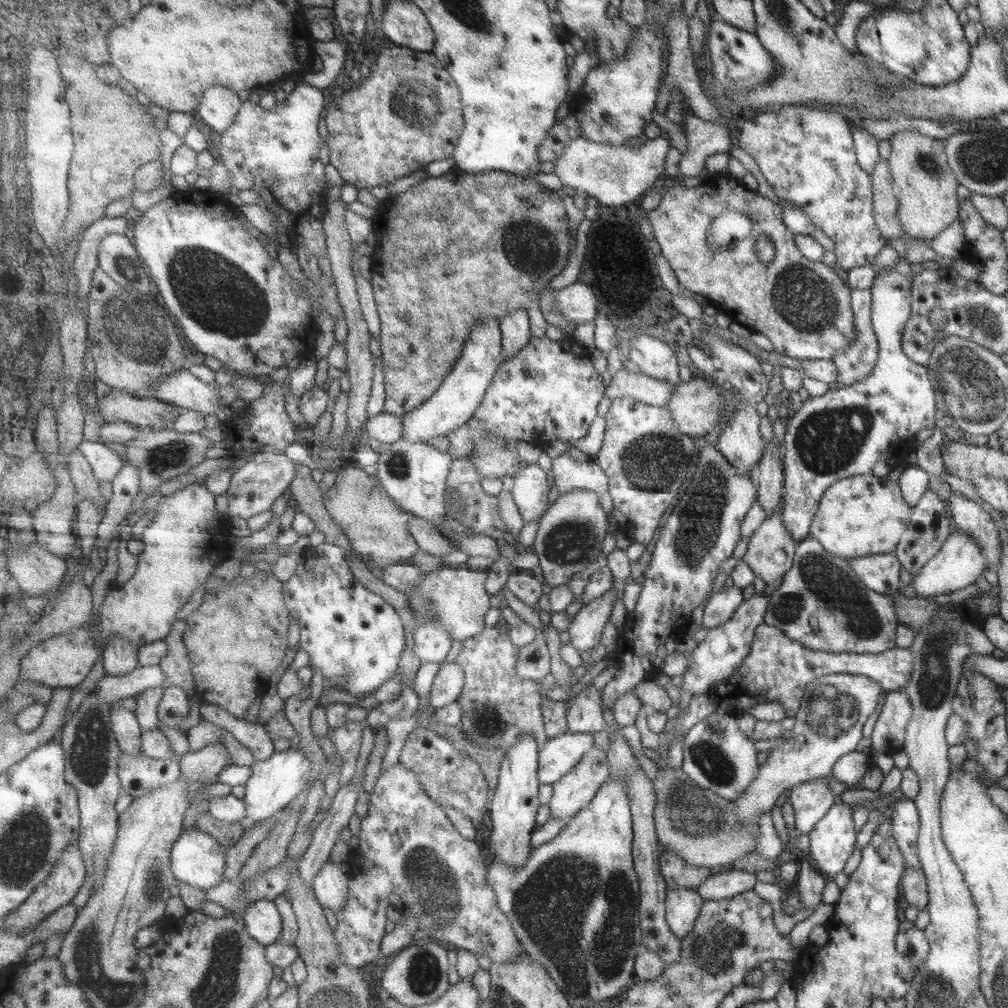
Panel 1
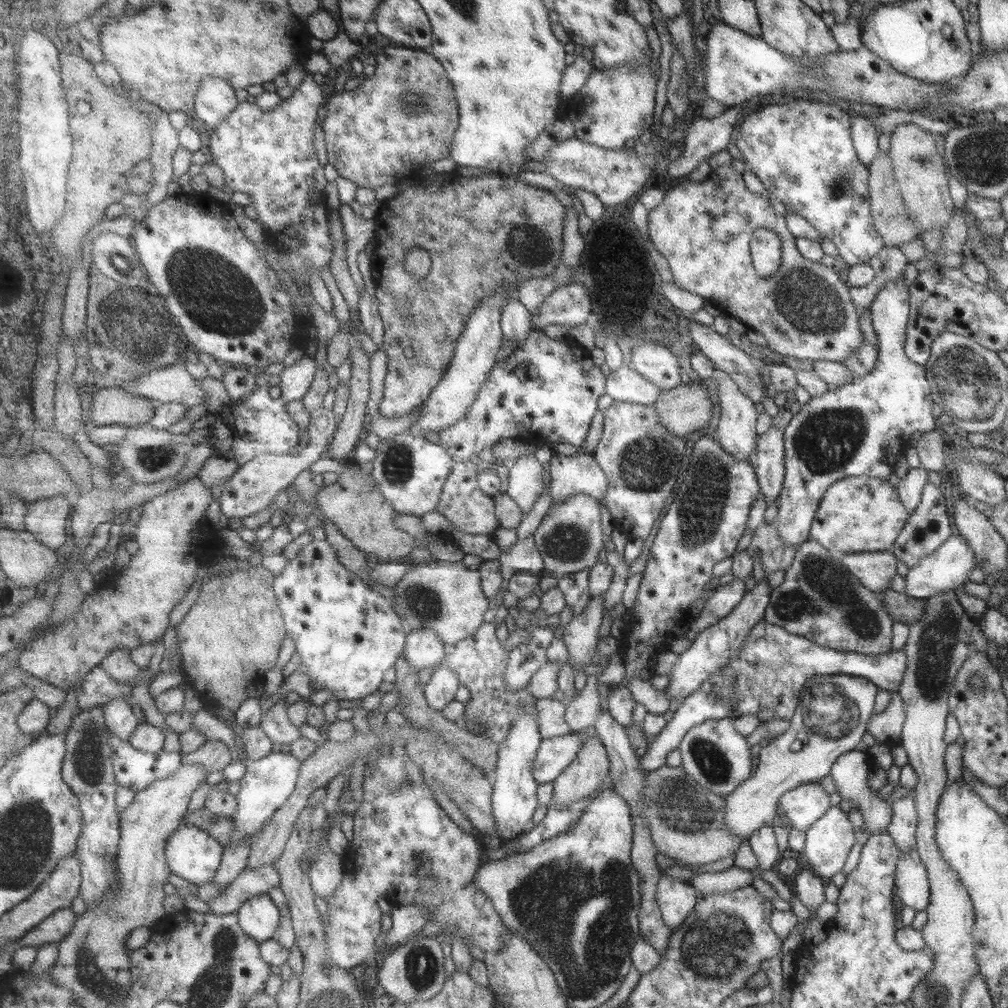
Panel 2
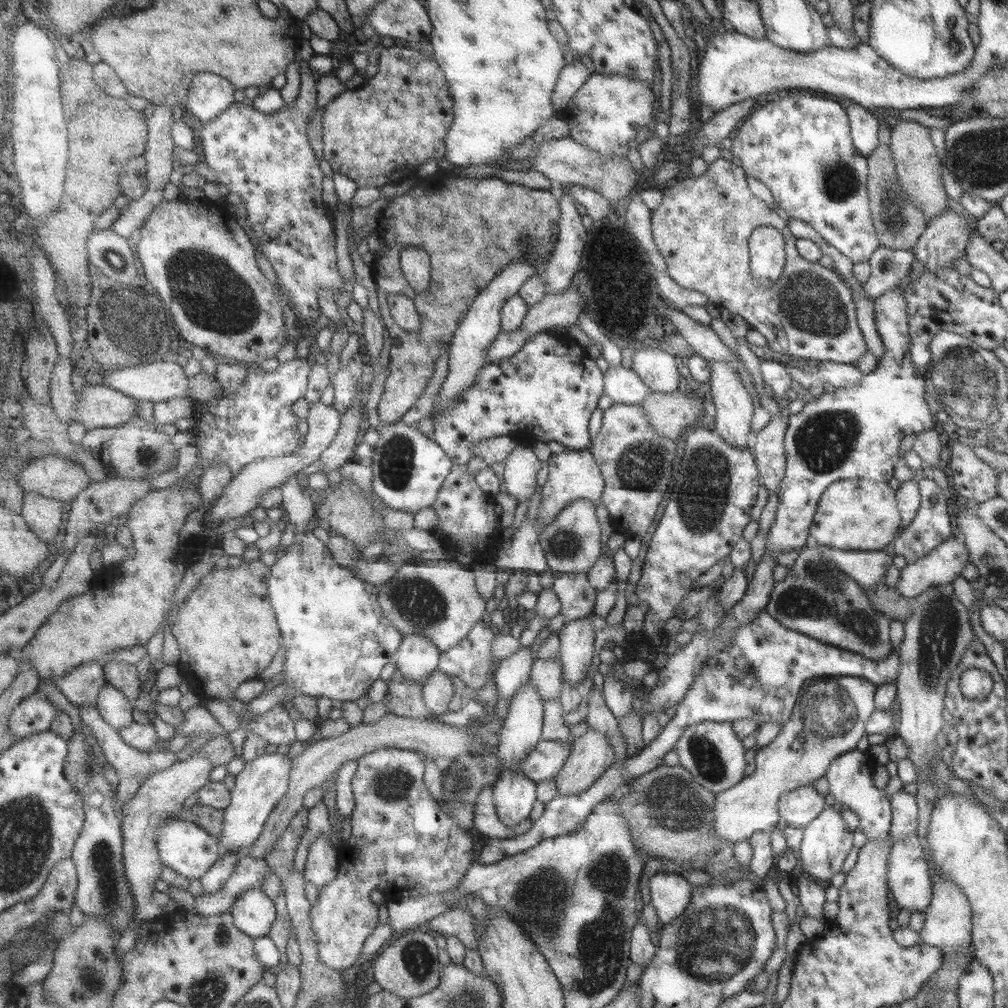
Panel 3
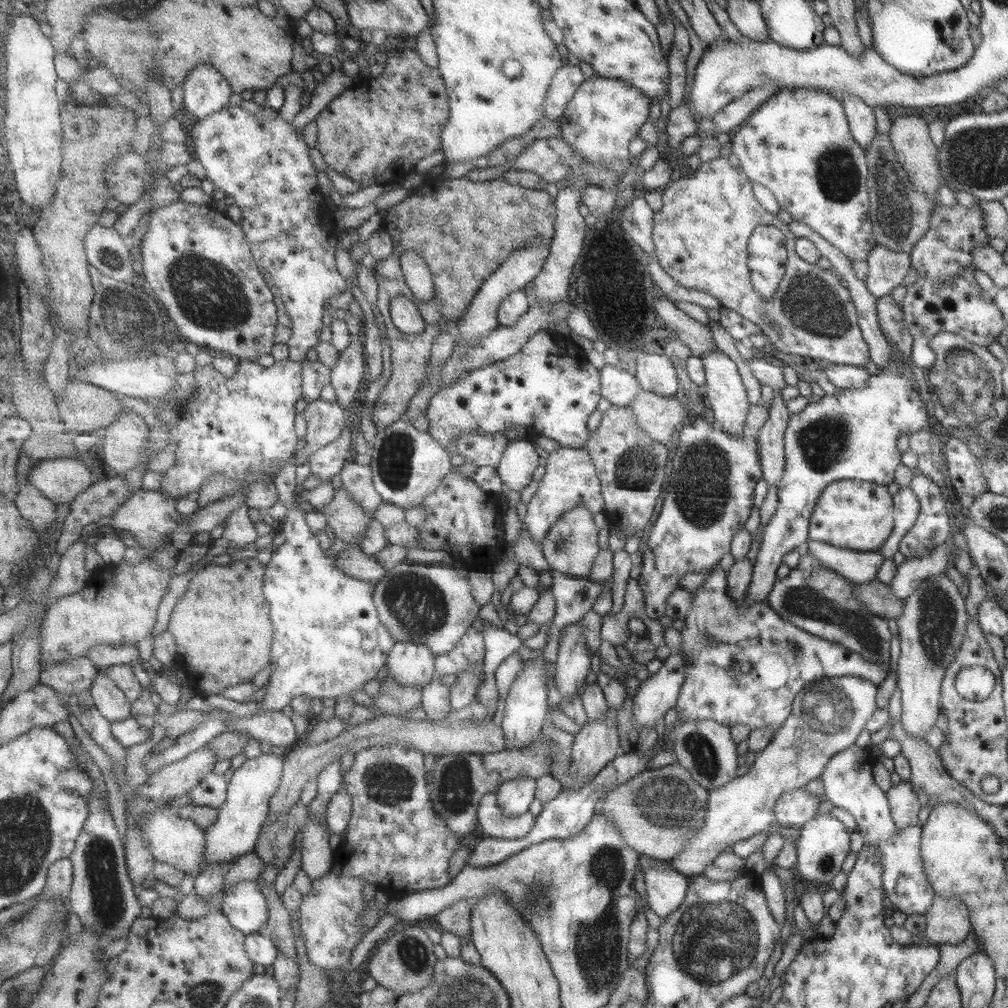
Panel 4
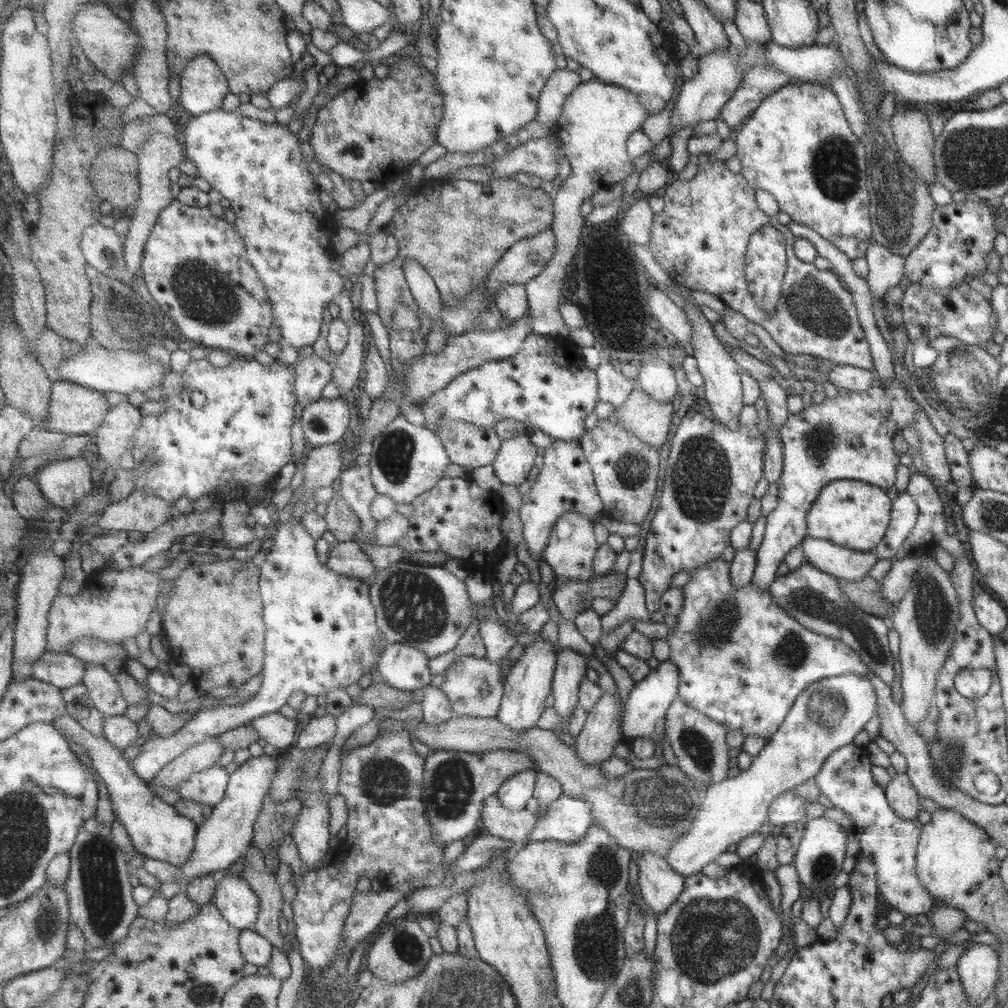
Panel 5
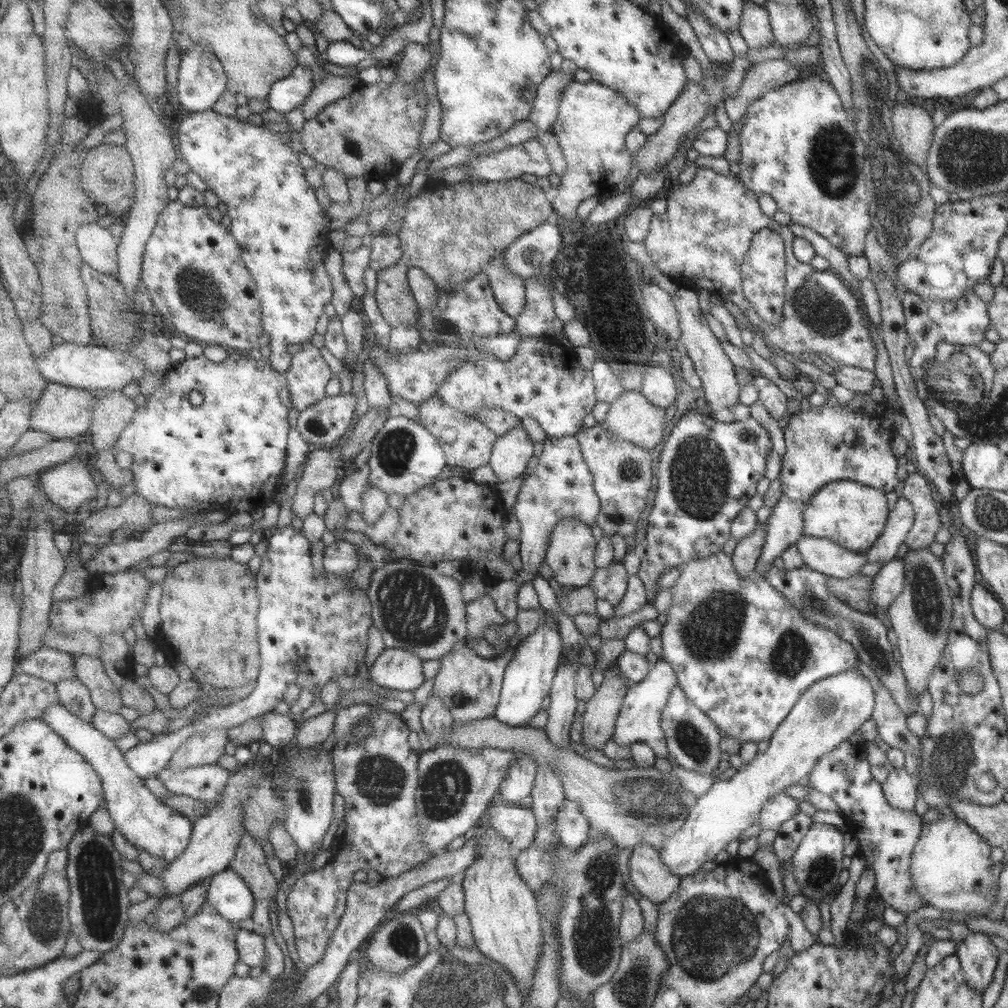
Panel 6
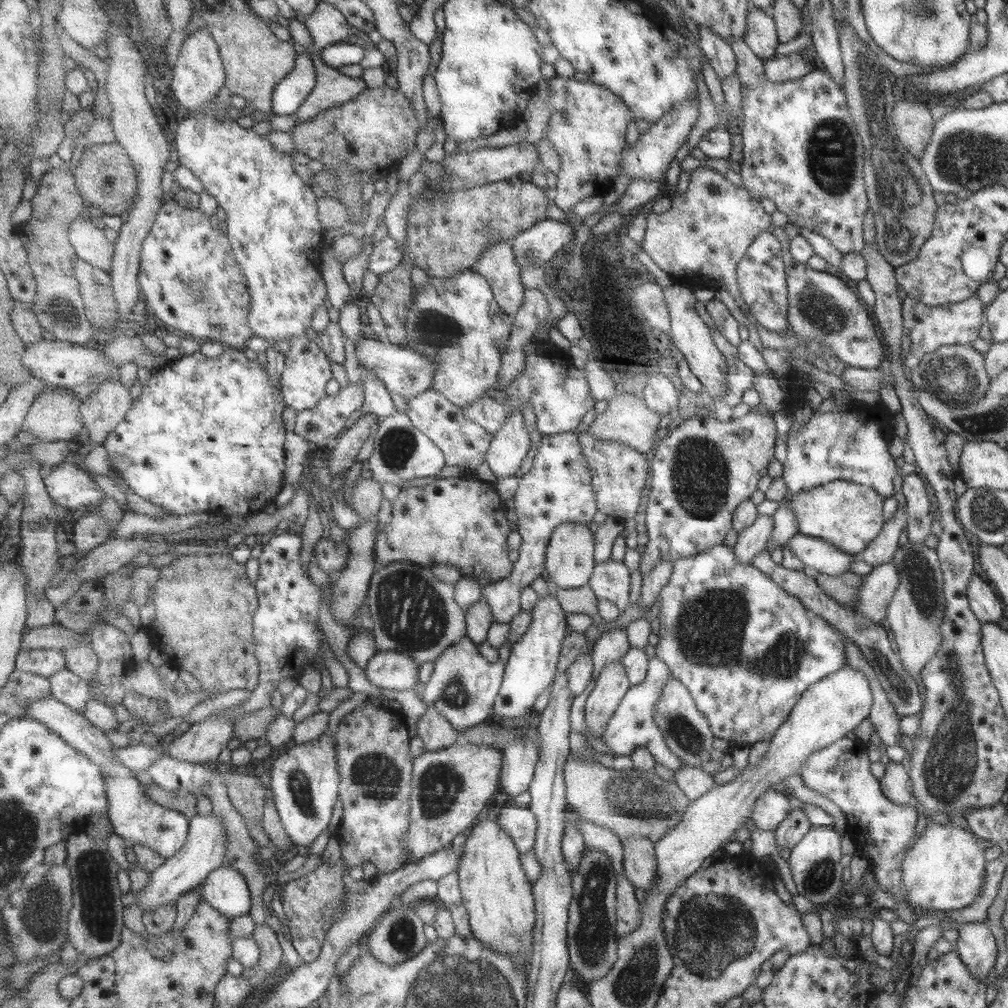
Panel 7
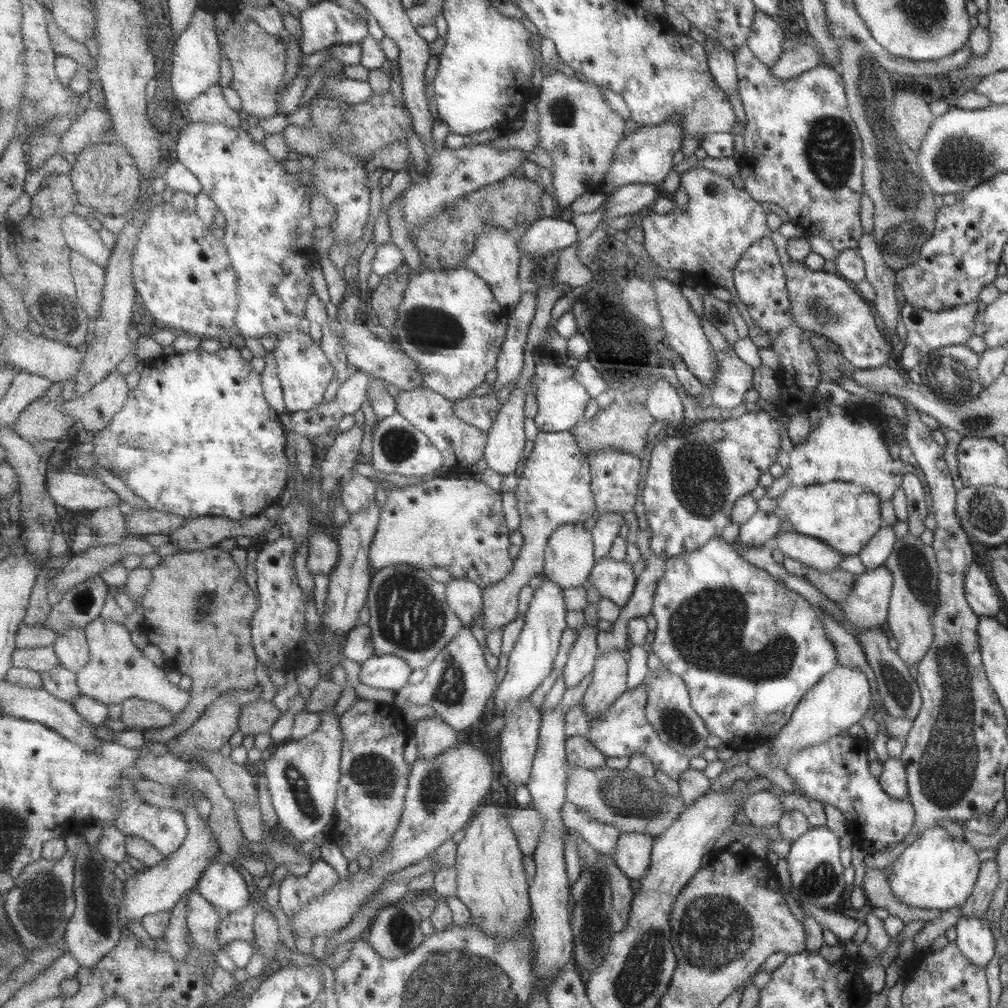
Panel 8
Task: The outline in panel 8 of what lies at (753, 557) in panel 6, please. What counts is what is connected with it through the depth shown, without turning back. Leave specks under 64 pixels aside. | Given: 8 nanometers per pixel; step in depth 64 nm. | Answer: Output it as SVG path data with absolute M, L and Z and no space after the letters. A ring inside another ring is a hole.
M761 512L753 514L747 523L739 527L739 545L744 548L755 548L767 541L773 540L773 536L779 533L781 521L776 512Z

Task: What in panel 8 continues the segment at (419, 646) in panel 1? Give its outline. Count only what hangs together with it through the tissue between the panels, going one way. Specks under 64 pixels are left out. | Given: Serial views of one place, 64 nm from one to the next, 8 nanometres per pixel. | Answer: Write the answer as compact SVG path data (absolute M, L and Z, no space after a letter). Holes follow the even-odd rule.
M375 654L360 665L360 682L374 688L394 692L410 684L414 671L408 660L396 654Z

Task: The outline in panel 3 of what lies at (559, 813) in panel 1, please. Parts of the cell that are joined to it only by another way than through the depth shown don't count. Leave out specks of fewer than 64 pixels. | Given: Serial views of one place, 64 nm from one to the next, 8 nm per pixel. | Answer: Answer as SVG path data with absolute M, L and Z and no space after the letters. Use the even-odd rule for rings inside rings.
M588 731L573 744L572 755L555 778L560 796L583 794L614 763L611 740L602 731Z

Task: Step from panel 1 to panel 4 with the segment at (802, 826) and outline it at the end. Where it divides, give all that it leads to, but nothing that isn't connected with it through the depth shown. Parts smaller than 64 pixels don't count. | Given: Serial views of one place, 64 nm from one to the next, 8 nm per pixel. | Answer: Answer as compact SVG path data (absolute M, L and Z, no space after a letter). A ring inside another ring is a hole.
M804 787L790 791L783 790L774 804L774 824L800 829L805 822L816 815L819 801L822 799L822 797L808 794Z

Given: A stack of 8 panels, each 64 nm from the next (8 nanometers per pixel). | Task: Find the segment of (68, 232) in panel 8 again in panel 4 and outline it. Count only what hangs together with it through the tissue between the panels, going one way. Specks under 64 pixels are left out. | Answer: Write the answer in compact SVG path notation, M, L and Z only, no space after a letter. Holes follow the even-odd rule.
M95 225L86 238L86 251L90 264L96 266L103 274L120 282L130 283L135 280L134 256L131 247L125 242L125 237L113 226L105 228ZM107 254L113 254L119 265L113 268L109 264Z

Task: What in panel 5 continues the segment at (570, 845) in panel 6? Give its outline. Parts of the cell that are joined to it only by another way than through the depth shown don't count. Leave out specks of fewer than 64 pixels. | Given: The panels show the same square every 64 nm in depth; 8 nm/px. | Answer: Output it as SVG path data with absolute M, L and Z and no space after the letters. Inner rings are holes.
M563 793L549 808L539 816L536 827L529 835L533 842L553 839L568 843L580 841L586 834L589 826L592 825L590 804L583 797L576 797Z

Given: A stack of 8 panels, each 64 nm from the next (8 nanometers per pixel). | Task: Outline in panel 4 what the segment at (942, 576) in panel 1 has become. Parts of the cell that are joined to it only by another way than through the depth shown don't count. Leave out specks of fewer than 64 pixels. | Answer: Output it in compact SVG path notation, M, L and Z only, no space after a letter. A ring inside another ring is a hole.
M951 541L941 544L921 557L907 558L896 566L893 580L889 583L891 596L903 601L909 597L915 586L928 579L928 576L944 574L953 565Z

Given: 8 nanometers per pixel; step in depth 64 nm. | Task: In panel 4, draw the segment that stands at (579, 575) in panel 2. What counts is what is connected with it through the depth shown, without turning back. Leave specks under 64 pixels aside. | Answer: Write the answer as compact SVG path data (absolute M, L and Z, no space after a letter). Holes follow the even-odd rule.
M551 571L553 583L551 590L555 596L555 618L547 632L550 634L549 644L545 647L544 658L548 662L556 662L560 655L560 638L564 628L577 623L587 615L593 602L601 593L609 593L609 582L600 584L585 577L576 577L561 571Z

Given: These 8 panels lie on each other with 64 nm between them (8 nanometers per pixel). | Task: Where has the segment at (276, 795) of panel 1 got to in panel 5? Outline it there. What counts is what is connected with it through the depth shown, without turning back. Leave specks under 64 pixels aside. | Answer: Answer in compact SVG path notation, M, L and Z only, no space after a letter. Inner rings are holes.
M276 755L252 757L239 765L230 775L225 798L214 807L211 818L199 827L197 844L192 857L182 866L176 880L188 880L217 873L221 869L229 869L238 859L241 859L254 844L255 823L264 807L264 798L271 790L272 782L280 769Z

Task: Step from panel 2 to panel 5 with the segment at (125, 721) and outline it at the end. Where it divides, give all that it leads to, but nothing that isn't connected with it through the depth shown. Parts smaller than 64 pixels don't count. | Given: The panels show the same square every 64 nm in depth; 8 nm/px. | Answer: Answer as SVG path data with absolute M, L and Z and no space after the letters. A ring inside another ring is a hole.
M88 663L84 678L95 704L106 716L125 716L130 703L127 702L119 681L103 664Z

